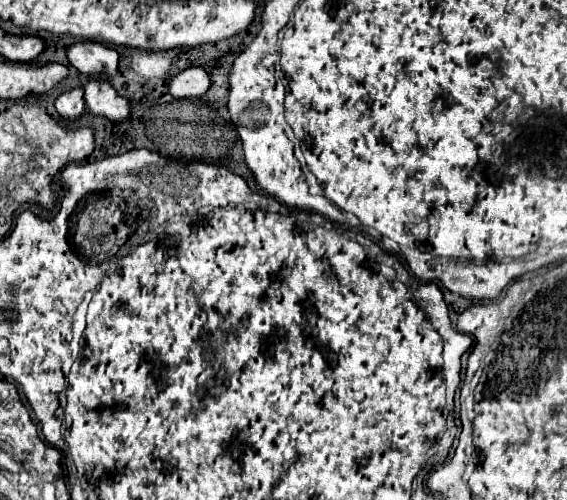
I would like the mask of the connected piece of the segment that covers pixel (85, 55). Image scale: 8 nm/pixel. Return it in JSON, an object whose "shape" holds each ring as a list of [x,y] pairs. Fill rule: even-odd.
{"shape":[[[84,41],[76,43],[68,49],[70,65],[74,65],[84,75],[100,75],[100,77],[114,77],[118,73],[120,55],[116,49]]]}

